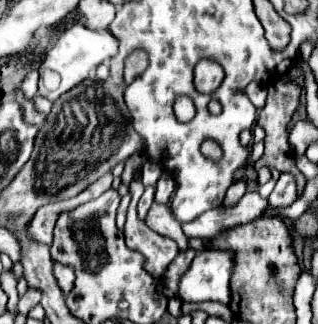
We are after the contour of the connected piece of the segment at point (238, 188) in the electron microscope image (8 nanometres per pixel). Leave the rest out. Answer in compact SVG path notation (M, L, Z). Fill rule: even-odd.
M243 180L235 182L235 184L232 184L234 186L230 186L229 189L226 192L223 205L228 206L228 203L234 203L234 201L237 201L237 197L242 197L243 194L246 192L246 182Z

